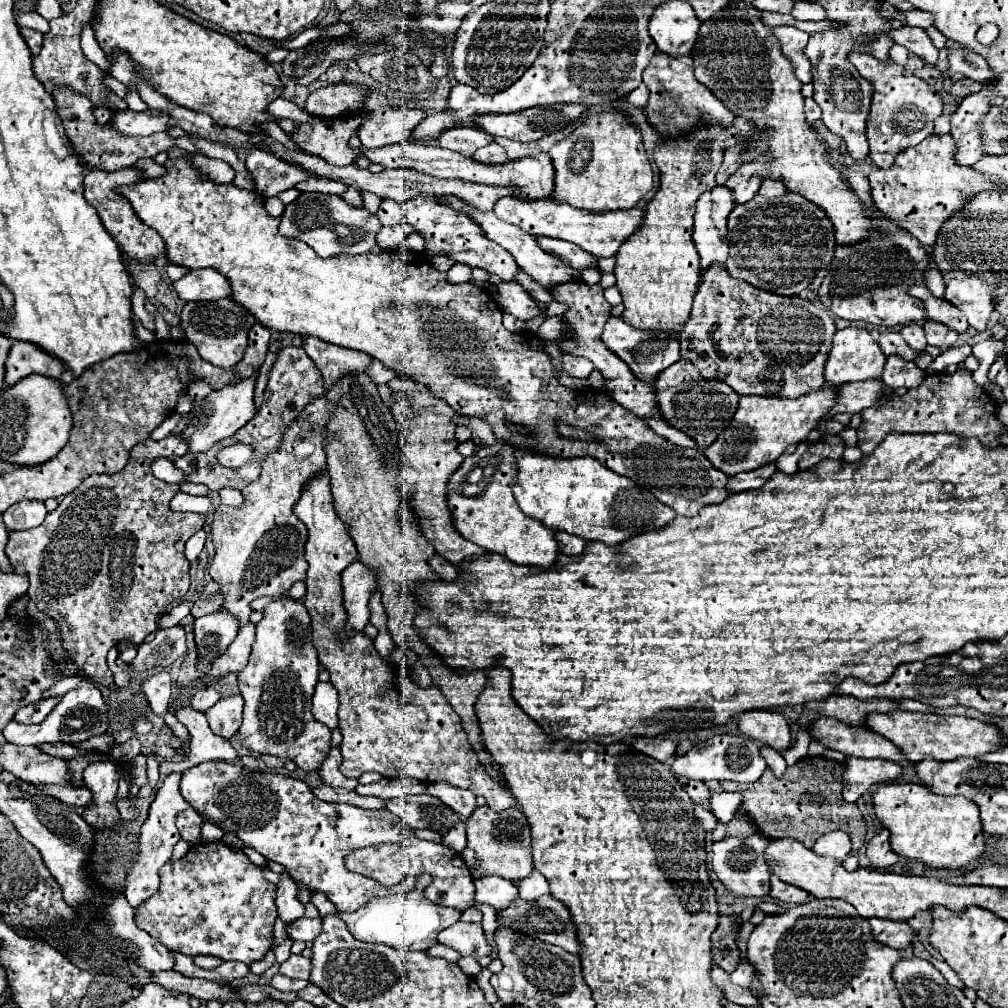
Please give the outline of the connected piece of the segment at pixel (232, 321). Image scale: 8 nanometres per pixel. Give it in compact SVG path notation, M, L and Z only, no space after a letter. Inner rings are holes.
M224 298L218 302L186 302L180 314L180 326L186 332L188 342L196 344L198 354L214 366L232 368L242 356L248 344L248 332L256 318L252 318L244 306L232 302L232 298Z

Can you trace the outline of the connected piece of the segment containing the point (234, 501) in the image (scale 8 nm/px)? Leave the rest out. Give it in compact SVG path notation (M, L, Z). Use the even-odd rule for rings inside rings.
M224 488L224 490L220 490L220 496L222 496L222 504L226 504L226 506L240 508L244 504L244 496L236 488Z

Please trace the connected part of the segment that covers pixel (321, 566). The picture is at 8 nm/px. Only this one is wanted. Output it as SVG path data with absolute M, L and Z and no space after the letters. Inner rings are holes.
M320 474L320 478L314 478L306 488L300 498L300 504L296 504L296 514L298 518L308 526L308 542L306 542L306 560L310 564L308 568L308 578L306 578L306 598L304 606L312 618L312 630L314 630L314 648L318 650L320 664L330 670L330 680L336 686L340 694L340 708L338 708L338 726L342 730L342 766L340 772L346 778L358 778L362 772L378 772L384 778L400 778L398 776L410 776L420 782L438 782L444 780L452 786L472 790L476 796L482 796L486 804L494 812L502 812L508 808L516 808L518 802L512 796L510 786L504 780L502 770L498 770L498 776L492 778L492 774L484 768L484 764L478 760L466 730L462 728L460 716L452 710L444 694L436 684L422 688L412 682L410 676L398 677L395 675L395 668L384 662L384 658L376 652L374 640L366 636L364 632L352 632L350 638L344 642L340 634L346 630L348 614L344 608L344 598L342 598L342 582L340 574L342 570L358 558L358 548L356 542L352 540L348 526L342 522L342 518L336 514L334 504L332 504L332 494L330 494L330 482L328 474ZM392 678L399 685L392 686Z

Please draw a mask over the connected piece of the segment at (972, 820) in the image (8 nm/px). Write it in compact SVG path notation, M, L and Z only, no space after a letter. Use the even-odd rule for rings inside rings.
M880 784L874 792L874 812L878 820L890 830L892 850L904 858L924 862L932 868L964 868L980 860L986 852L986 836L982 832L982 820L978 806L962 796L940 796L924 784Z

